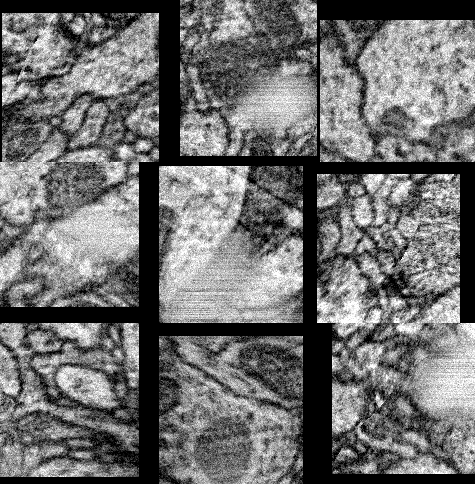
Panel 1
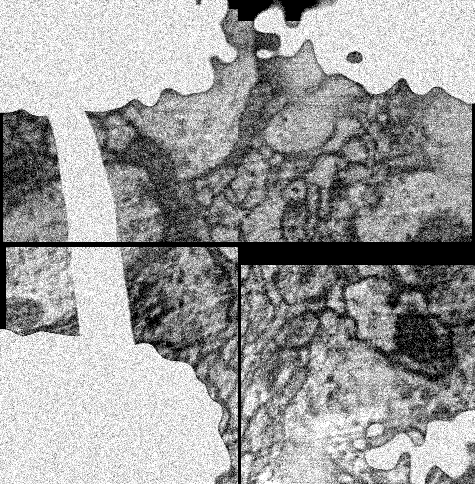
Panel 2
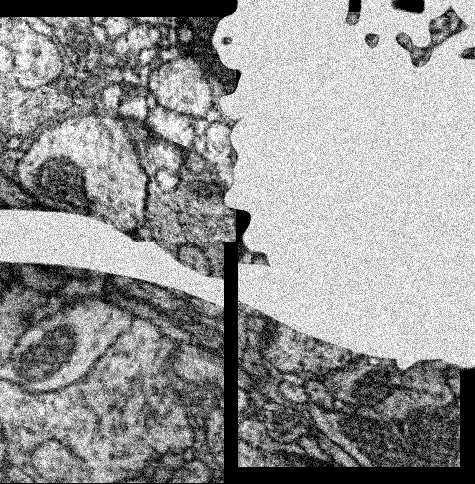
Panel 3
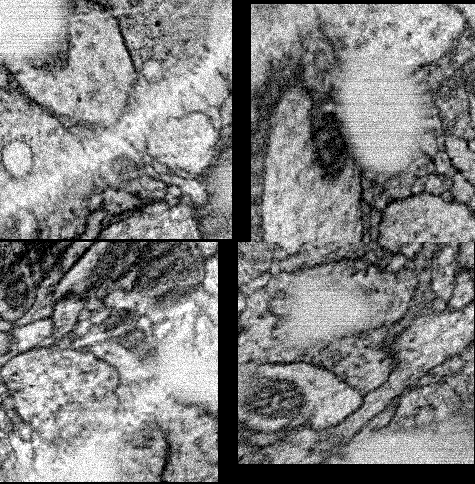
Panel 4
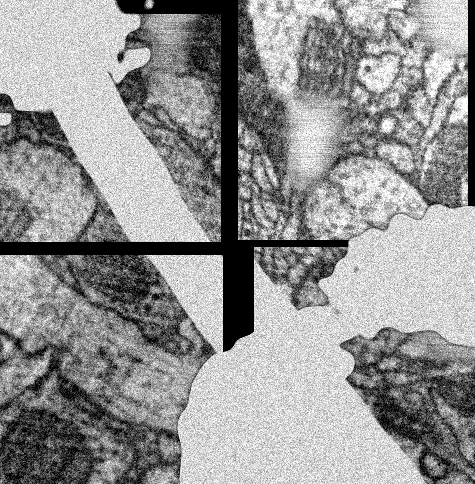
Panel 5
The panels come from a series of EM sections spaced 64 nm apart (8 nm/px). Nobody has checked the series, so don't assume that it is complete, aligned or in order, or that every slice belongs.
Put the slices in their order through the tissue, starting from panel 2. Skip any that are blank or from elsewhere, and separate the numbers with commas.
2, 3, 4, 1, 5

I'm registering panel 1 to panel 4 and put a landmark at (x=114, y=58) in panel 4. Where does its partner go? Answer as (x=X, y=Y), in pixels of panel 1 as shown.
(x=1, y=171)

